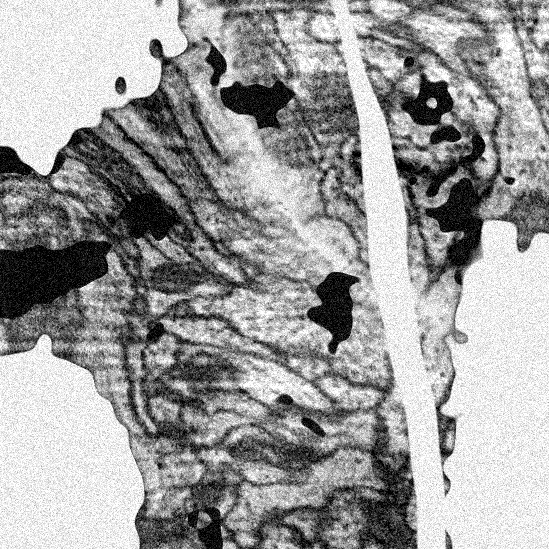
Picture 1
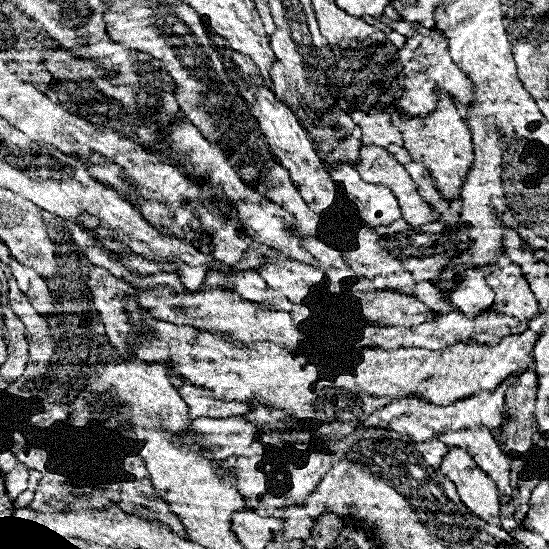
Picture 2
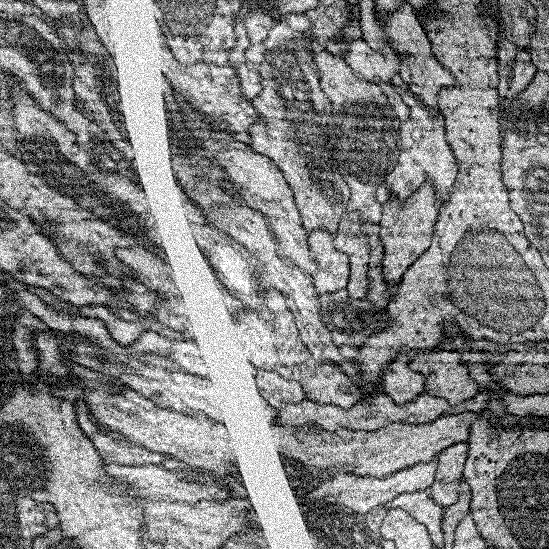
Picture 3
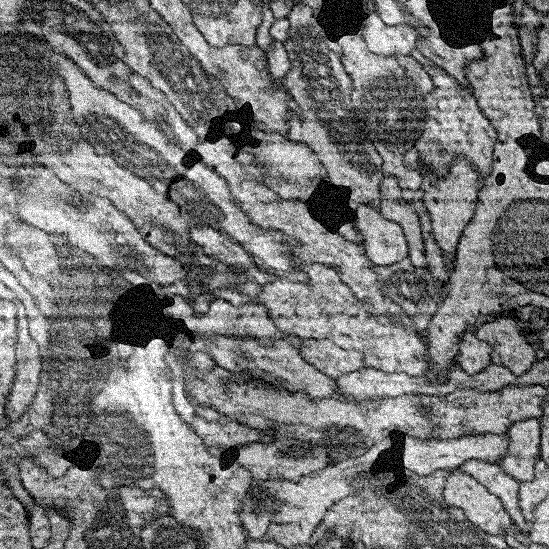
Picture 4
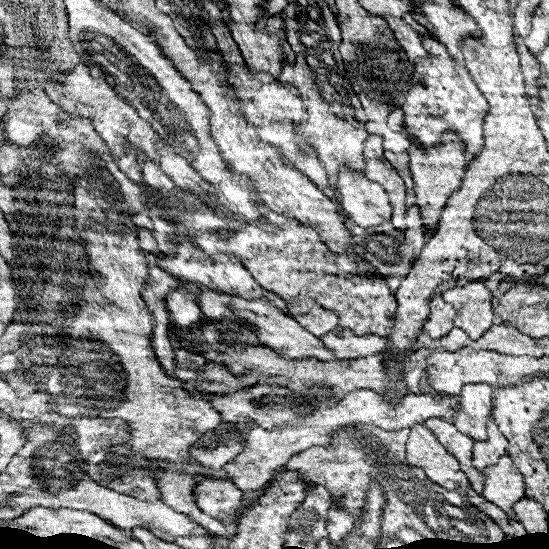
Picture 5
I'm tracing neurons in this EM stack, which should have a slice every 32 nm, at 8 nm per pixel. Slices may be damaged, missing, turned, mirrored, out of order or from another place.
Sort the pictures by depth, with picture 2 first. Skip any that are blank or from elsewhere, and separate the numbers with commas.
2, 3, 4, 5, 1

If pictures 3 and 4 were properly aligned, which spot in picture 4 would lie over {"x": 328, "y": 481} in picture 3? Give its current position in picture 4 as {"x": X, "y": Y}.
{"x": 383, "y": 442}

